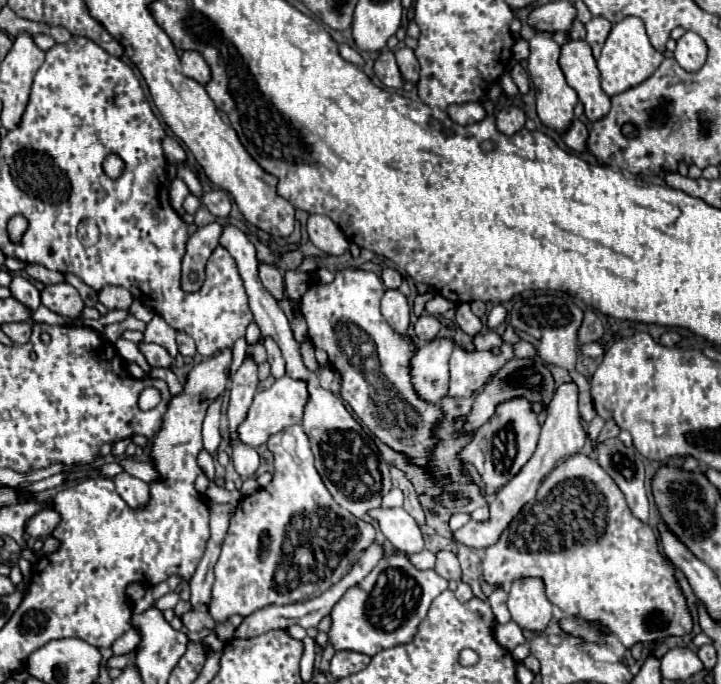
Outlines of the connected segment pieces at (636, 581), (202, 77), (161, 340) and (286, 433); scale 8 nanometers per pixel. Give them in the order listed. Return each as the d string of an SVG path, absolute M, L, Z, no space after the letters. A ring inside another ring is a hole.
M572 454L542 480L534 502L528 502L500 540L486 550L482 574L488 584L496 586L510 584L522 576L542 578L552 604L568 616L604 624L626 648L636 642L654 644L668 636L692 632L692 614L676 582L676 568L662 556L654 530L634 518L616 482L586 454Z
M184 52L182 54L182 72L184 76L206 84L210 80L210 66L198 52Z
M159 314L154 315L152 320L146 325L143 334L144 342L153 342L165 347L172 358L176 358L178 355L177 331L169 326Z
M290 426L268 440L268 448L274 454L274 474L272 482L250 496L244 496L230 520L228 536L222 544L220 558L214 566L214 588L210 600L210 614L216 622L224 622L234 614L250 616L252 612L266 608L270 604L282 606L294 602L306 602L324 594L340 578L350 572L350 566L358 556L374 542L376 530L370 522L354 518L348 510L342 510L326 490L318 470L314 468L314 456L310 450L310 440L306 438L302 426Z

